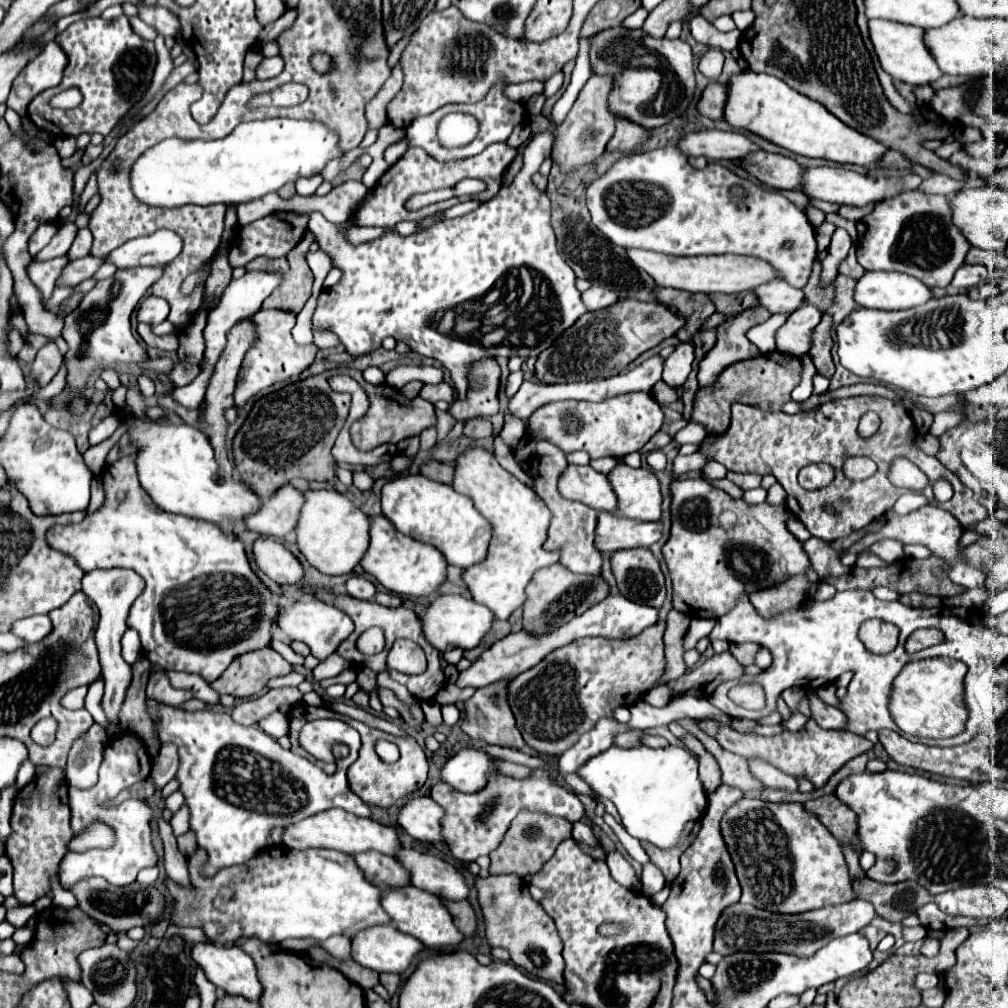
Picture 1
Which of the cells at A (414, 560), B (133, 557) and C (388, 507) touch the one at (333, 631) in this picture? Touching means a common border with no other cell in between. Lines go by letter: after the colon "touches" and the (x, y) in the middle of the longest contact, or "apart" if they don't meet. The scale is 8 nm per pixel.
A: apart
B: touches (277, 617)
C: apart

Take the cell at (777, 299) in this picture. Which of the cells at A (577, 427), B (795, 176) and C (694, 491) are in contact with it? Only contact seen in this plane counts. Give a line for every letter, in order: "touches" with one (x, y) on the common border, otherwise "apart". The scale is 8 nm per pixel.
A: apart
B: apart
C: apart

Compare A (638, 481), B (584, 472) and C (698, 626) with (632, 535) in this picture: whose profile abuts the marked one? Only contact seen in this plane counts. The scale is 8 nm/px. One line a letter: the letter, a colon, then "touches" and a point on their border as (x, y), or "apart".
A: touches (637, 519)
B: touches (608, 511)
C: apart

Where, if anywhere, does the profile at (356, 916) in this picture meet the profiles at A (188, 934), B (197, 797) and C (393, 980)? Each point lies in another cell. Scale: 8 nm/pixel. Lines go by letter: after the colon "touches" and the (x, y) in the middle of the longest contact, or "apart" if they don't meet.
A: touches (190, 926)
B: touches (240, 863)
C: apart

